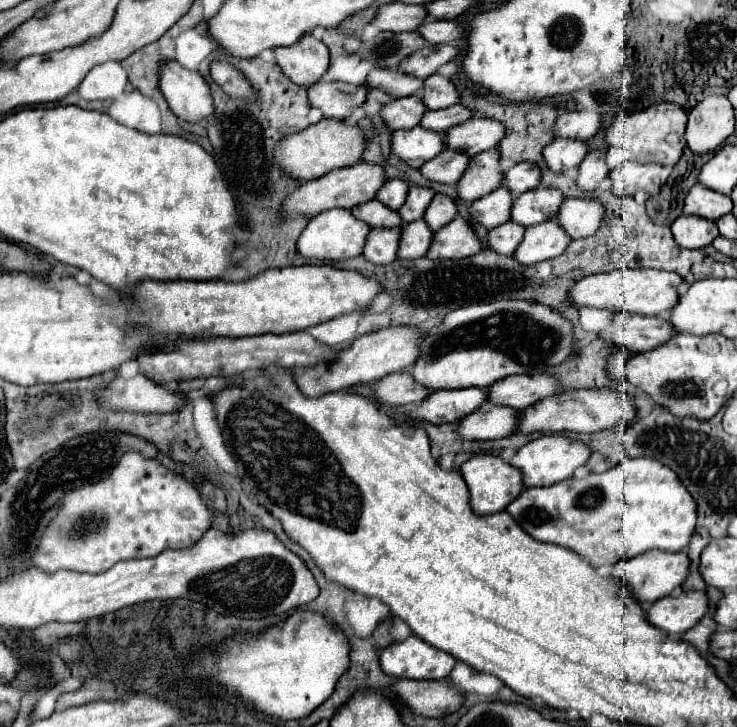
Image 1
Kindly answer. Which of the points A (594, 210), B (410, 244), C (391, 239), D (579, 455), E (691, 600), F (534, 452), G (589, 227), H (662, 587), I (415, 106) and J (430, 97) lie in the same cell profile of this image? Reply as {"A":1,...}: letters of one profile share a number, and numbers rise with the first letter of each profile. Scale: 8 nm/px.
{"A":1,"B":2,"C":3,"D":4,"E":5,"F":4,"G":1,"H":6,"I":7,"J":8}

